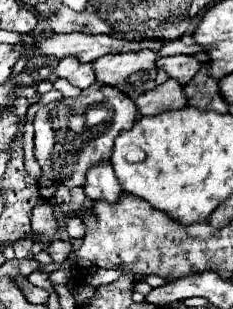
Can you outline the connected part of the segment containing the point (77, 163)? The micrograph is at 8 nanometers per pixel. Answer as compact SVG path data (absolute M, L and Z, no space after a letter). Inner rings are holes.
M98 82L82 90L78 98L54 104L52 110L50 104L42 106L34 118L34 130L36 130L34 156L42 168L42 176L50 182L66 184L70 188L84 186L88 170L94 164L110 160L114 150L114 138L118 136L118 132L130 130L134 120L136 120L136 104L126 94L118 92L118 88L110 88ZM92 108L106 108L108 112L100 124L88 128L86 116Z

